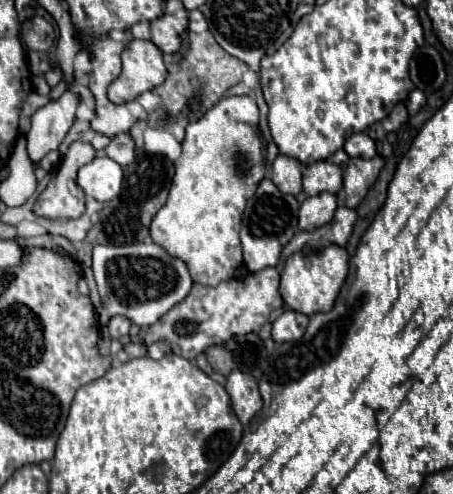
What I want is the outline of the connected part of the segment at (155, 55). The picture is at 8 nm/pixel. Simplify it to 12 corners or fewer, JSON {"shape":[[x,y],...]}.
{"shape":[[130,40],[122,74],[110,84],[114,104],[134,100],[166,80],[160,48]]}

